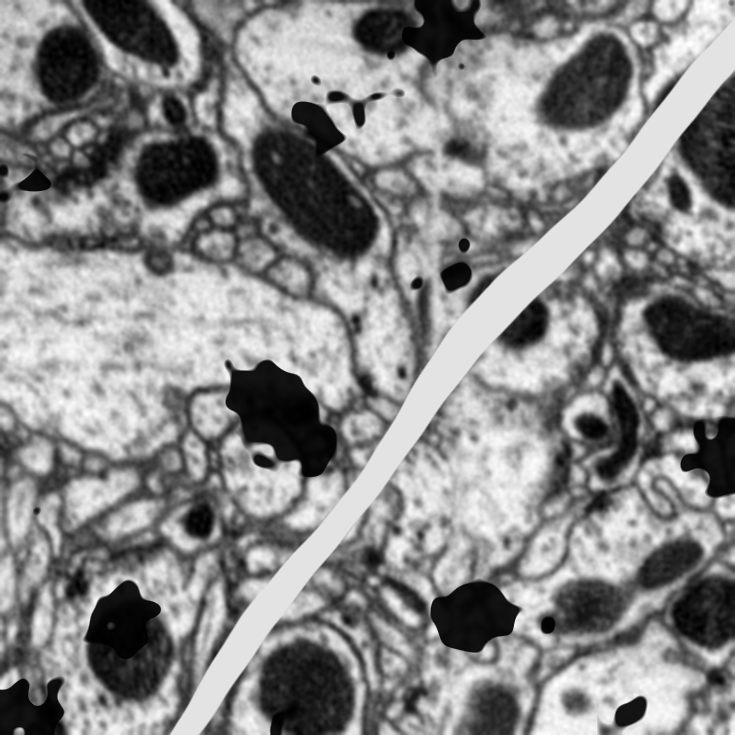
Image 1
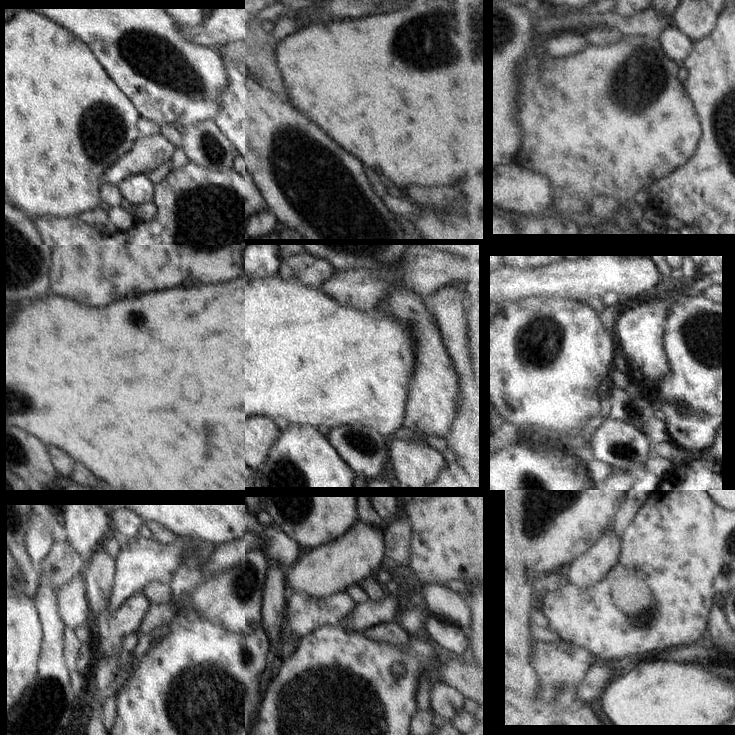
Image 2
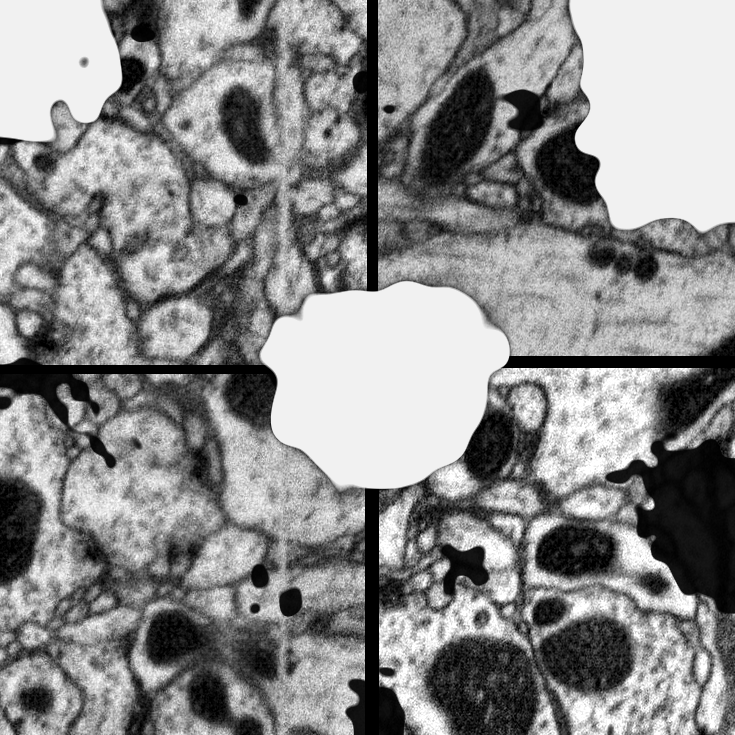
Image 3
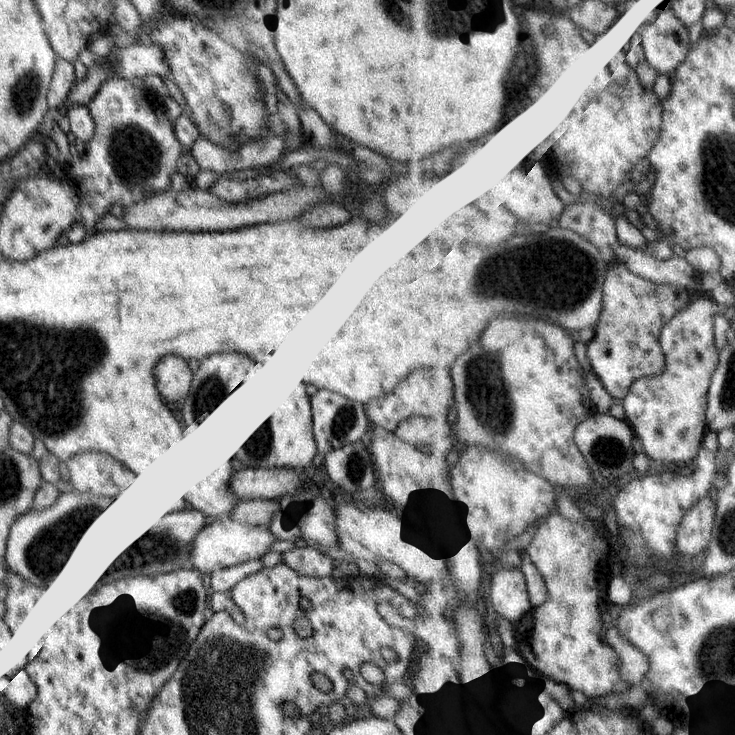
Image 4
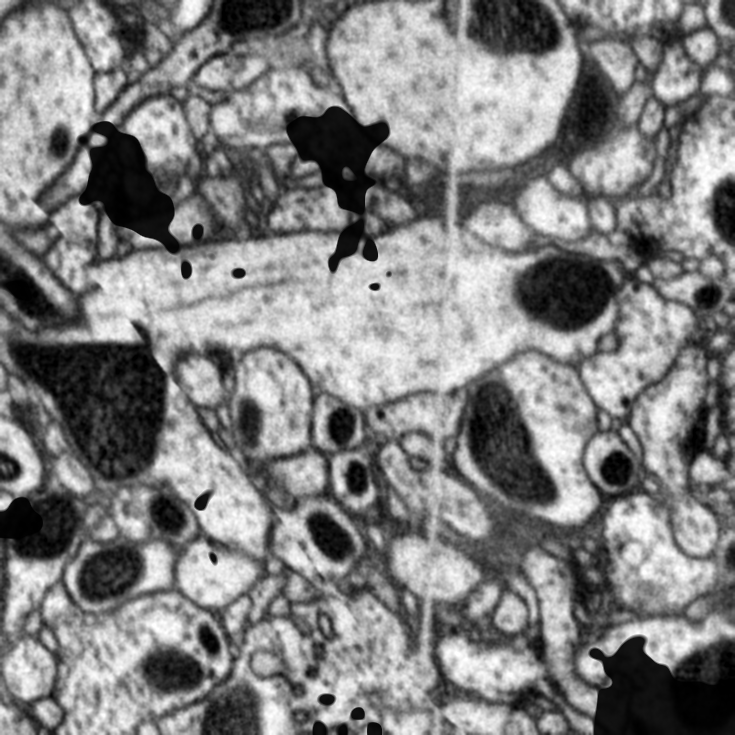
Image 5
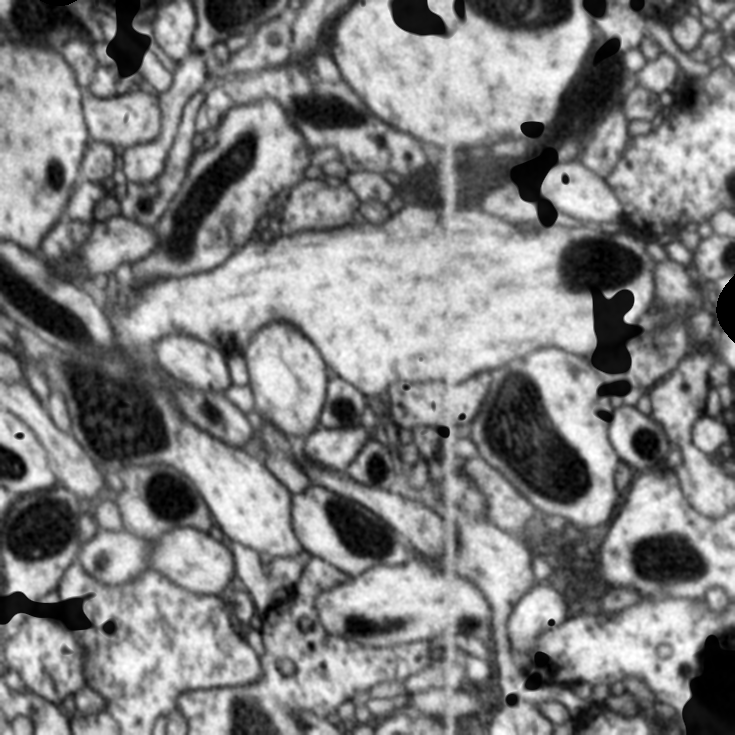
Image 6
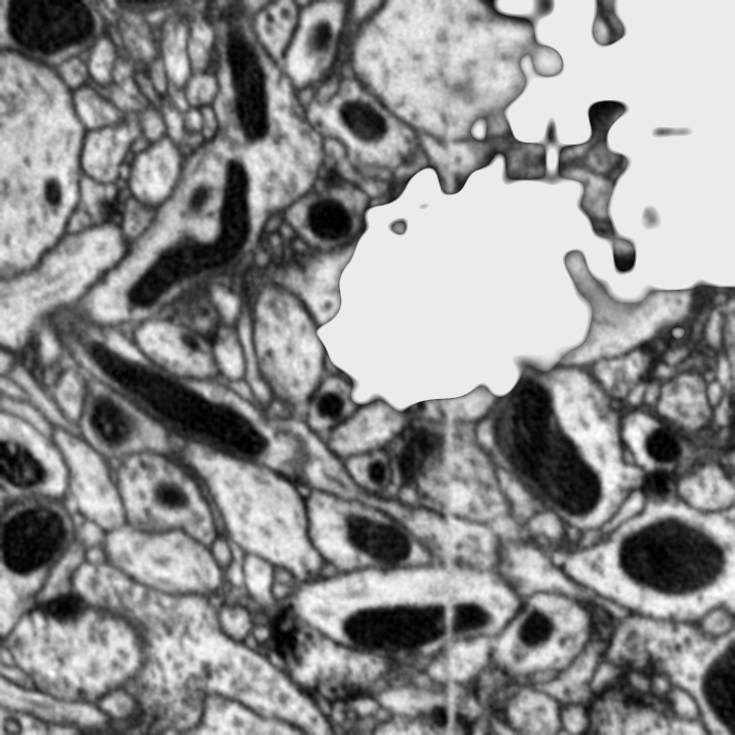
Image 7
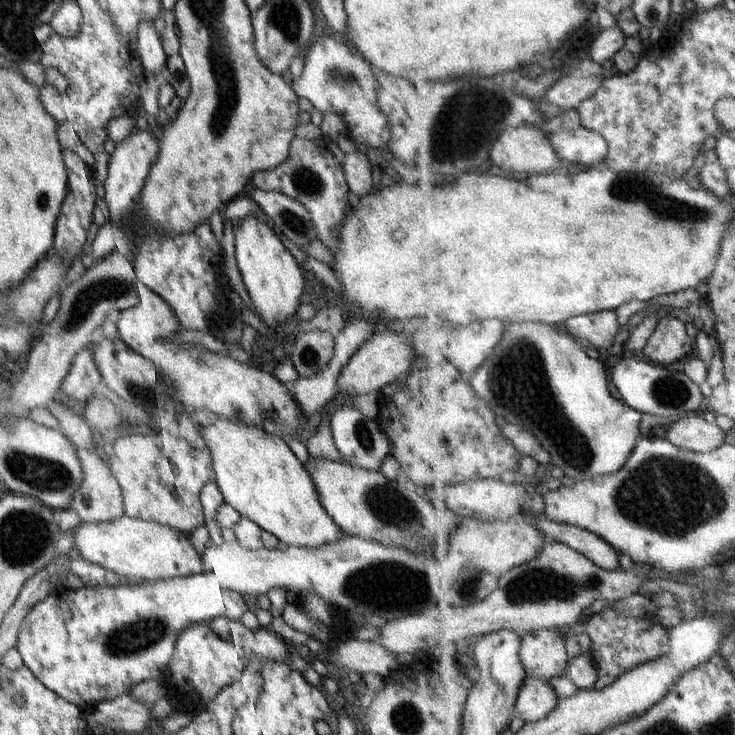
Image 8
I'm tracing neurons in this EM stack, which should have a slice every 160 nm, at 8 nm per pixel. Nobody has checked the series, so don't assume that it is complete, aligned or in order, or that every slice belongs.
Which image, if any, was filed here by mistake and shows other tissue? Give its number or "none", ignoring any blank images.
none

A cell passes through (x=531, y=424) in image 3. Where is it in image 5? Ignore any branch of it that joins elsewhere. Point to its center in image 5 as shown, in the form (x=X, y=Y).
(x=202, y=382)

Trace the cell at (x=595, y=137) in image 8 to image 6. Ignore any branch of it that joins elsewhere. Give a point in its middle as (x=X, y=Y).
(x=572, y=188)

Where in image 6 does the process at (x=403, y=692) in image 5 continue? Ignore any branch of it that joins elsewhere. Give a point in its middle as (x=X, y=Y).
(x=252, y=732)

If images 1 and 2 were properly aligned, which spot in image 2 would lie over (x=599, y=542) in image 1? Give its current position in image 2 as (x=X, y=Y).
(x=658, y=536)

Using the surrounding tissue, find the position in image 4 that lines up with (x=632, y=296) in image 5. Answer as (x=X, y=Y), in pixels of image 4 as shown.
(x=633, y=279)

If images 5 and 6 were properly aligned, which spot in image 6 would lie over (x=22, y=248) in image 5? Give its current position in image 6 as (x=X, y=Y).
(x=7, y=241)

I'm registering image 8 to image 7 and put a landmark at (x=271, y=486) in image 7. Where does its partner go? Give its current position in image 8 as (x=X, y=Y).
(x=258, y=449)

